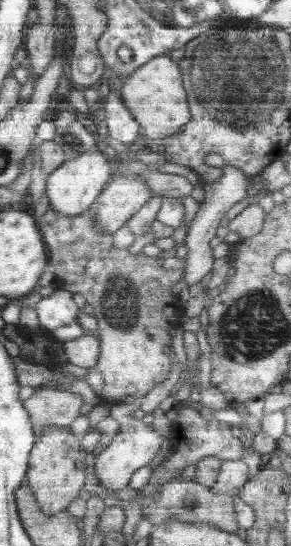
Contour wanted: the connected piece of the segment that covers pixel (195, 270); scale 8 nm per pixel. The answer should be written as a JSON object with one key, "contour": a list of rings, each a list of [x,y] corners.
{"contour":[[[223,165],[223,173],[220,178],[217,178],[212,184],[204,184],[205,190],[204,200],[200,203],[200,209],[196,212],[194,219],[190,223],[190,228],[185,239],[185,245],[188,247],[188,253],[186,256],[185,270],[185,282],[188,283],[191,290],[198,289],[202,284],[200,280],[210,275],[212,270],[212,264],[214,264],[214,256],[212,256],[212,250],[208,246],[208,242],[214,238],[214,232],[220,224],[220,220],[224,218],[224,214],[234,206],[237,202],[243,200],[248,196],[248,183],[250,180],[262,177],[261,174],[247,174],[244,171],[230,165]]]}

